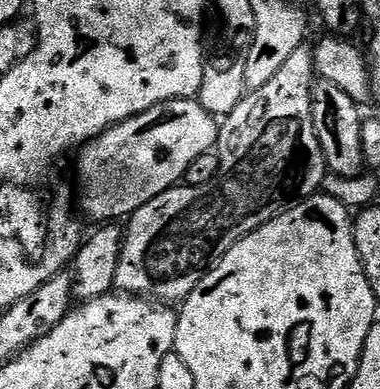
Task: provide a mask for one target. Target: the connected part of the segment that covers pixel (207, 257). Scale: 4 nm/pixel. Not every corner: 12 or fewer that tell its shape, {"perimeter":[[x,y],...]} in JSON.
{"perimeter":[[311,52],[221,120],[218,178],[129,216],[119,292],[181,304],[322,191]]}

